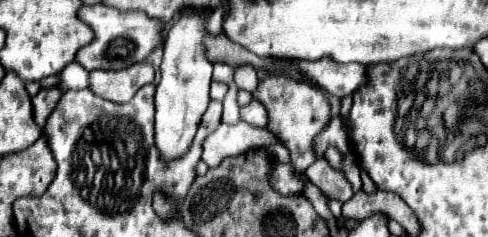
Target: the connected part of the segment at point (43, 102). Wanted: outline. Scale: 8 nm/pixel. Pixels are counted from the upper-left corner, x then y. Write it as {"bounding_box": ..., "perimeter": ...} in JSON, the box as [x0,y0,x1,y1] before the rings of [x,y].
{"bounding_box":[33,87,63,127],"perimeter":[[[51,87],[51,89],[41,89],[33,99],[33,119],[39,127],[45,127],[47,123],[47,117],[51,115],[53,107],[57,105],[57,101],[61,99],[63,91],[59,87]]]}

